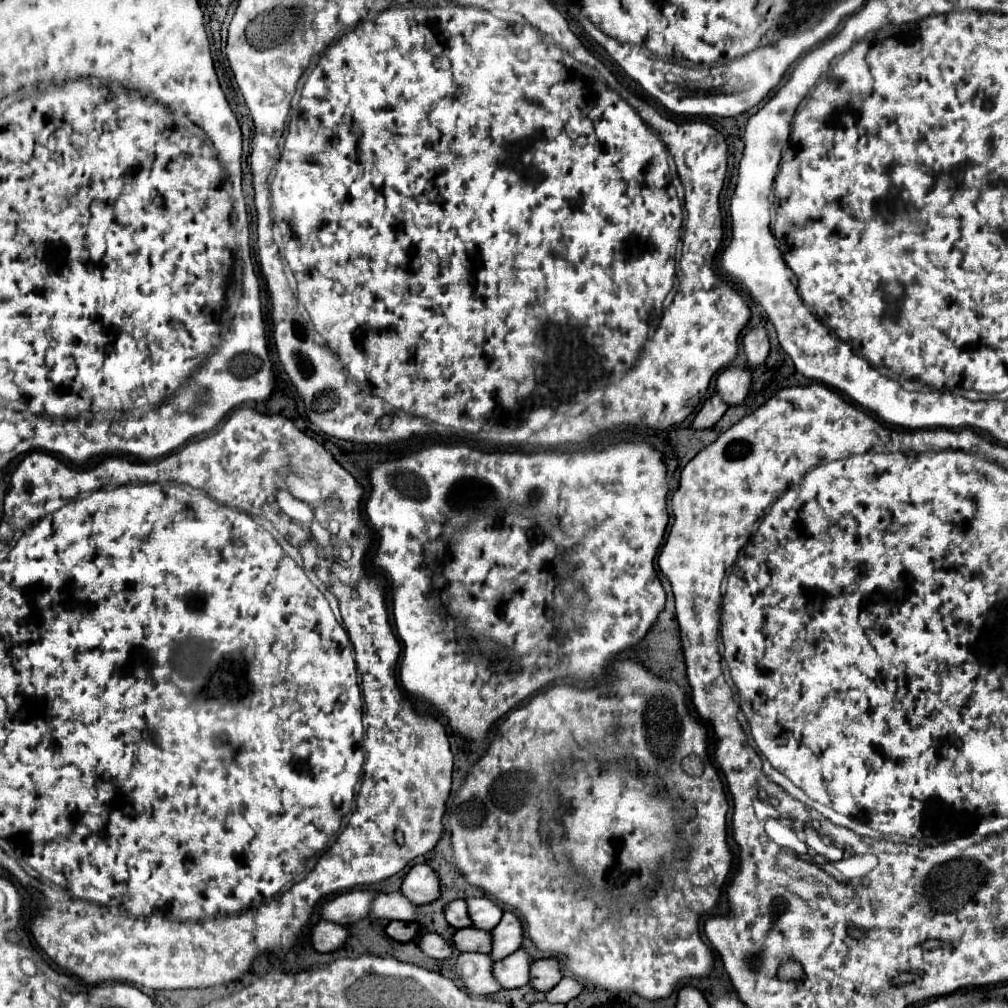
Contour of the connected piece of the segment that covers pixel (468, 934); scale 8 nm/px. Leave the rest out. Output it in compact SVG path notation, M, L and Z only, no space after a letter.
M474 926L456 930L452 944L460 952L484 952L488 954L492 950L492 932L488 930L478 930Z

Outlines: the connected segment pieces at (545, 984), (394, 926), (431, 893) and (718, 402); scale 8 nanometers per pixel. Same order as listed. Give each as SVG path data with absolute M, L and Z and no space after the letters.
M542 958L532 964L530 984L536 990L548 992L558 980L562 980L562 970L560 970L560 962L556 958Z
M390 922L386 926L386 934L398 942L410 942L418 936L420 924L418 922Z
M426 864L412 866L402 882L402 894L414 904L430 904L440 898L440 878L434 868Z
M712 394L710 400L698 410L694 416L694 428L708 428L720 420L720 416L726 412L726 402L720 398L720 394Z

